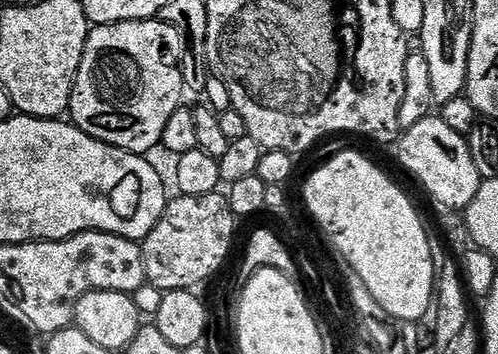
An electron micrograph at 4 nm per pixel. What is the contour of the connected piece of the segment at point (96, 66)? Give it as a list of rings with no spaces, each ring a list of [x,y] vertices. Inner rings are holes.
[[[158,17],[92,26],[71,94],[70,122],[89,133],[89,137],[134,155],[146,156],[151,153],[147,151],[158,148],[163,142],[165,124],[184,102],[183,75],[171,56],[171,46],[180,39],[179,30]]]

